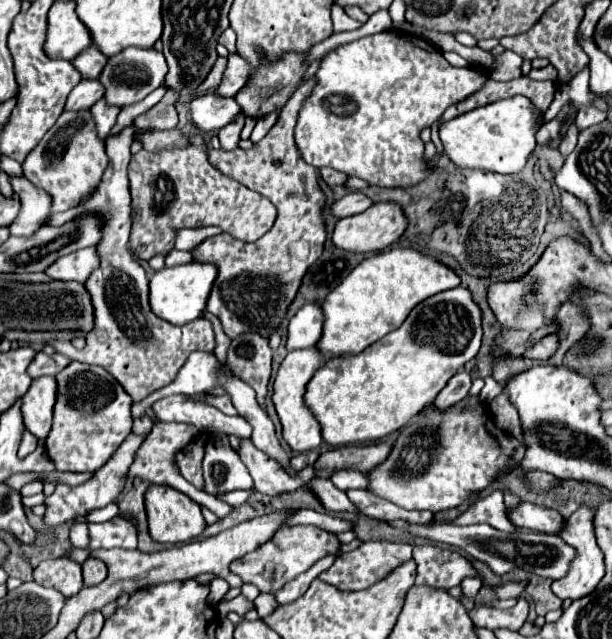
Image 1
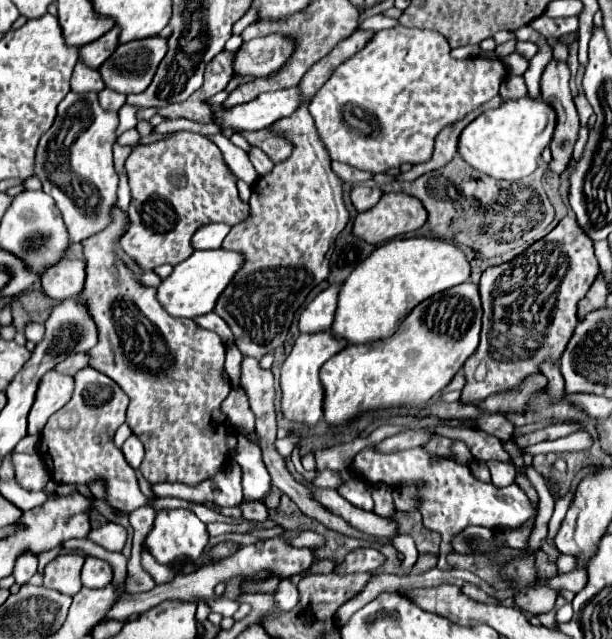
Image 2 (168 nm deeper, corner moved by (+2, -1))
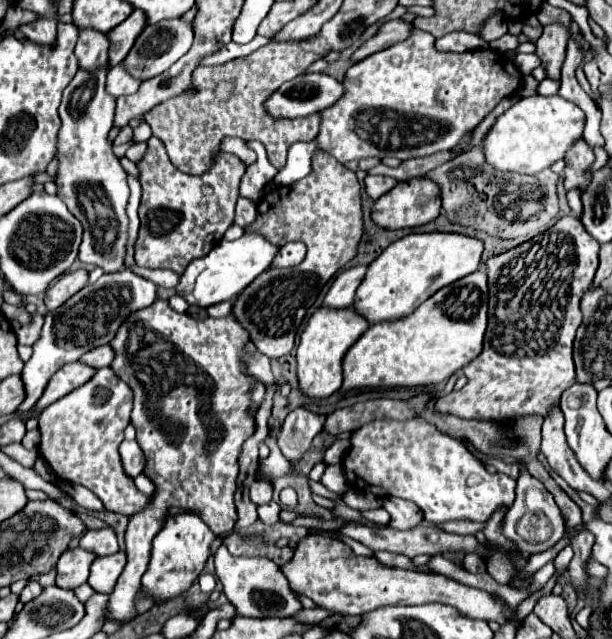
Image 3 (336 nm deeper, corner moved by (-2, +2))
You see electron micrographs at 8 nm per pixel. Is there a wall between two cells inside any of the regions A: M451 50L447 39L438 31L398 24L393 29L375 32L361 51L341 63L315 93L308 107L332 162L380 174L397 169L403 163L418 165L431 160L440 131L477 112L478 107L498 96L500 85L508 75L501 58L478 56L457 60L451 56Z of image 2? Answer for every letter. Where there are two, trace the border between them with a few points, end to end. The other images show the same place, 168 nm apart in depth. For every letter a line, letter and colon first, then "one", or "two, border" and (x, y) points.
A: one

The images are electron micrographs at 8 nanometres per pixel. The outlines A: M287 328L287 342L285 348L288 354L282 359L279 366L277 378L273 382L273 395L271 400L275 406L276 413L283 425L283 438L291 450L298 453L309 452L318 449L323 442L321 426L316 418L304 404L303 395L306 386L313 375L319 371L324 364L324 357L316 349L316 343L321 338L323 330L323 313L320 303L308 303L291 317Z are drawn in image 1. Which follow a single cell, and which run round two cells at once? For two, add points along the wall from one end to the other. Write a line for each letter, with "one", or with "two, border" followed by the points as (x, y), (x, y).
A: two, border (315, 347), (309, 346), (303, 349), (294, 349), (288, 353)

